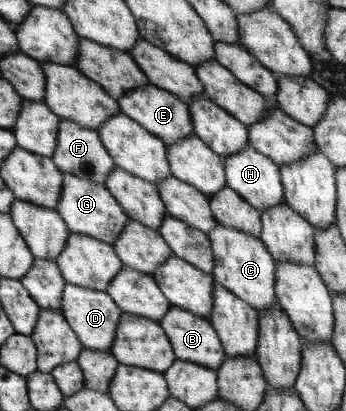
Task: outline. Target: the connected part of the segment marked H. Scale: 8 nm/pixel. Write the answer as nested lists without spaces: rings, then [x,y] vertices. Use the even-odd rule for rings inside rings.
[[[247,144],[240,152],[232,152],[223,157],[225,186],[242,197],[254,210],[262,211],[264,208],[283,203],[283,190],[279,168],[266,156],[258,154]]]

